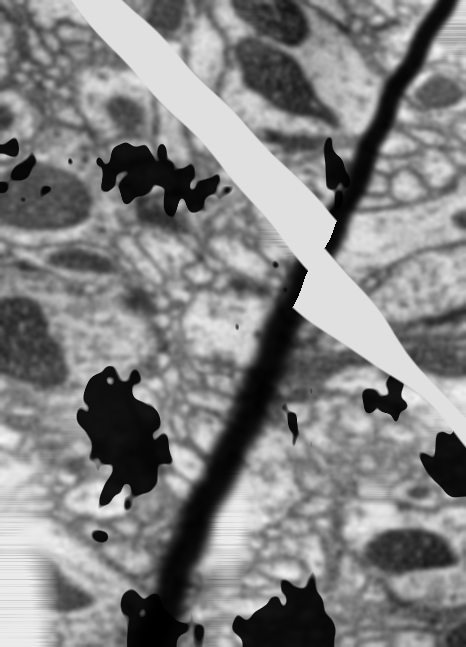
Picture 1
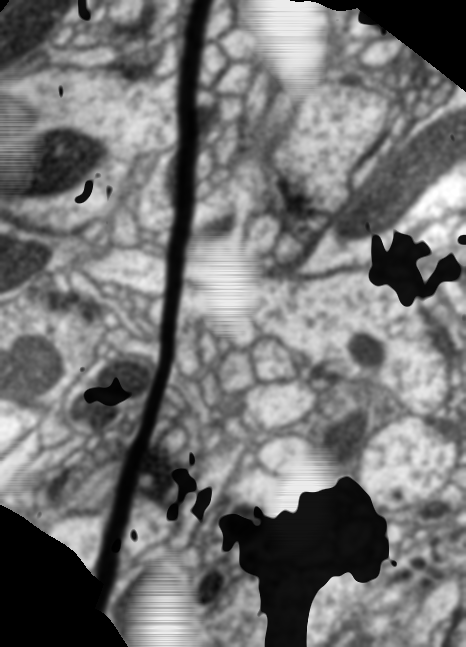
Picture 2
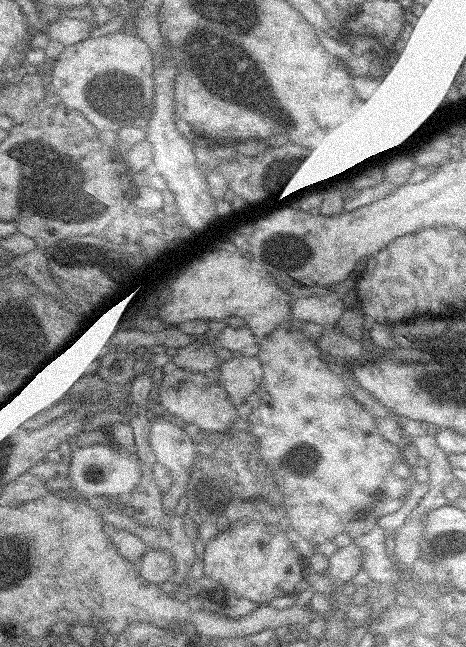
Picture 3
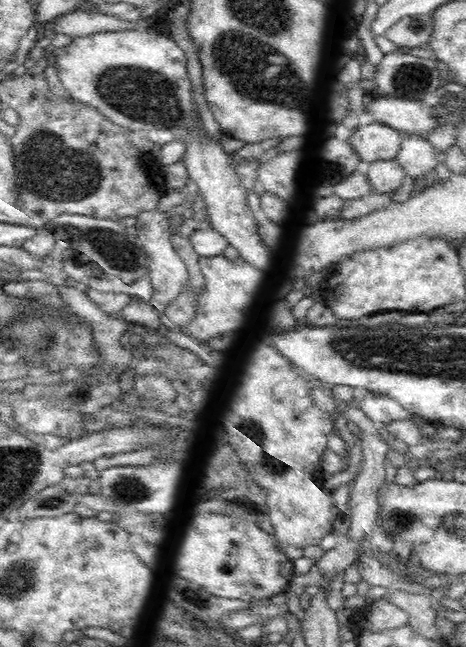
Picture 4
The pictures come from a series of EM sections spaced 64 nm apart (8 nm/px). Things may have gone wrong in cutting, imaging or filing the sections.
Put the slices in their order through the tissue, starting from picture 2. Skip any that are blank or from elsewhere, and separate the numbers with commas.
2, 4, 3, 1

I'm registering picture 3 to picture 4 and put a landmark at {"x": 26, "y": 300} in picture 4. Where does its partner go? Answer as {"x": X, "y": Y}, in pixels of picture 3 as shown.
{"x": 11, "y": 297}

